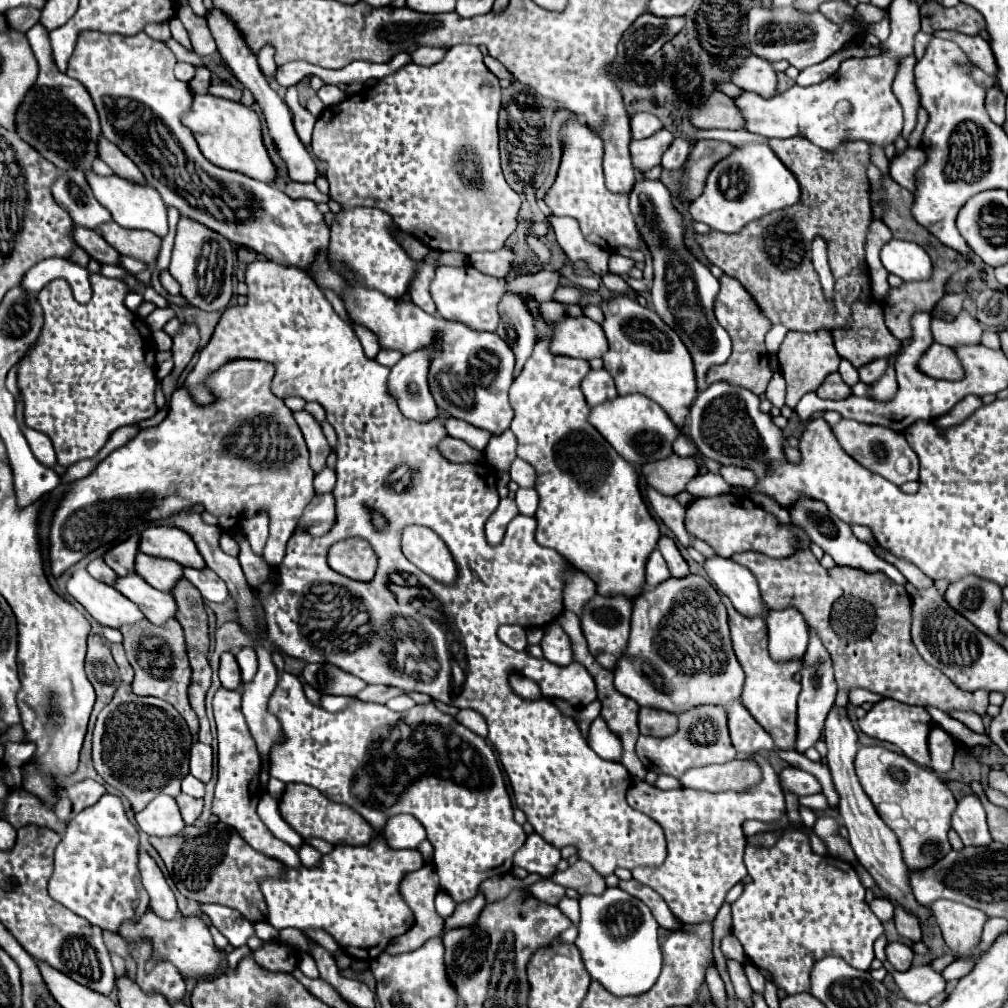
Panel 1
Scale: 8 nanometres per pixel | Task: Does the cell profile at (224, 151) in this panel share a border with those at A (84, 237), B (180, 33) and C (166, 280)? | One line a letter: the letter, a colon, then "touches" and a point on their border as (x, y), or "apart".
A: apart
B: apart
C: apart

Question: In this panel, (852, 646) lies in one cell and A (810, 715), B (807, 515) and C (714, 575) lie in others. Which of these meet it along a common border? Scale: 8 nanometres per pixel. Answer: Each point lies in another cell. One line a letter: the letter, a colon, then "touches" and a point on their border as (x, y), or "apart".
A: touches (831, 663)
B: touches (872, 572)
C: touches (755, 579)

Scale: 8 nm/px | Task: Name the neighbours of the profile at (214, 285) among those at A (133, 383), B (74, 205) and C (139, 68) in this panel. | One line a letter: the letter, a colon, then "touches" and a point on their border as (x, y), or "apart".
A: apart
B: apart
C: touches (210, 228)

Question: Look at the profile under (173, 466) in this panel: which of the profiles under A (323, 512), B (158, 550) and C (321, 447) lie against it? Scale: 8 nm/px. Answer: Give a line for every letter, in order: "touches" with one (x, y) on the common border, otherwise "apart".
A: touches (302, 511)
B: touches (152, 522)
C: touches (304, 442)

